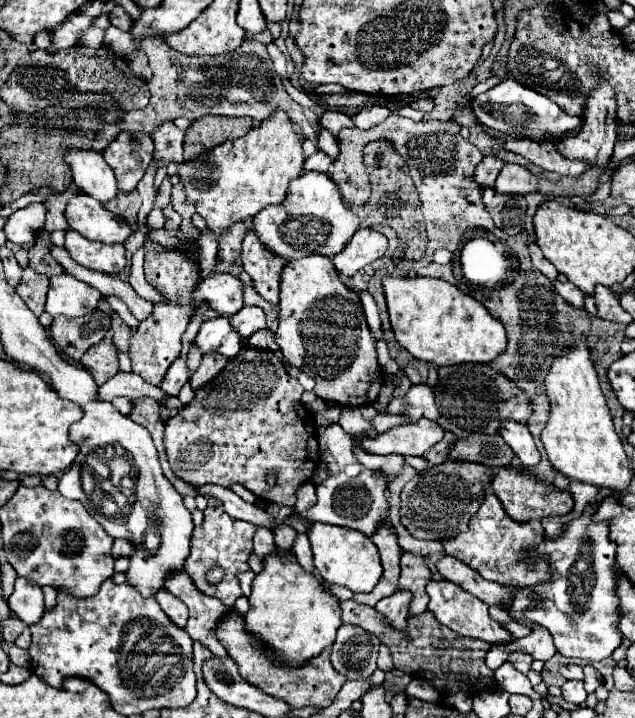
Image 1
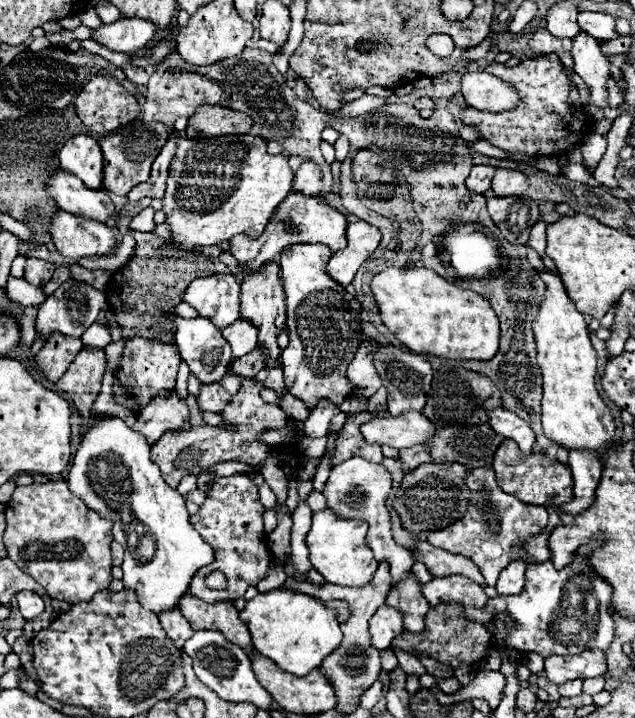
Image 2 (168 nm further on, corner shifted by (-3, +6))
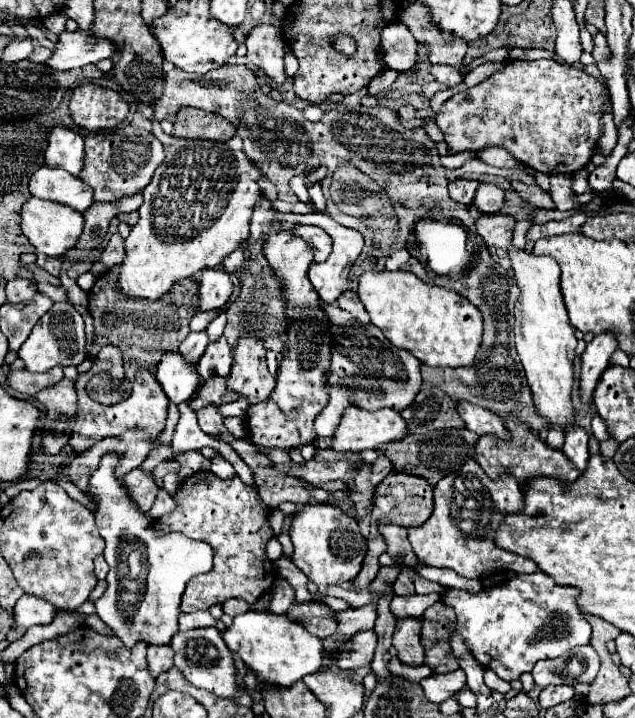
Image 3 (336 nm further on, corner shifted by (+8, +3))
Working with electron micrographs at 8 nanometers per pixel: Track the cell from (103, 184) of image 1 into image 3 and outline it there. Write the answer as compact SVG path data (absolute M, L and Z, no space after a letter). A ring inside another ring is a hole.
M54 127L44 155L48 167L58 167L74 177L80 177L84 167L84 139L68 127Z

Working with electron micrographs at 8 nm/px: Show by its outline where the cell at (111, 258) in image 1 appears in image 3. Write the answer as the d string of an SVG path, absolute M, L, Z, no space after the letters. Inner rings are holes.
M32 197L22 207L20 225L22 225L22 233L30 239L30 243L36 247L38 253L56 257L56 255L66 255L70 249L76 247L84 231L84 217L78 211L72 211L70 207L58 207L58 203L44 203L42 199Z

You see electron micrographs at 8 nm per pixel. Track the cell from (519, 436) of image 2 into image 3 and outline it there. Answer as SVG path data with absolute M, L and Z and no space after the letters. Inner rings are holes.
M458 401L458 413L466 427L478 435L496 435L500 439L512 439L504 421L484 407L472 405L468 401Z

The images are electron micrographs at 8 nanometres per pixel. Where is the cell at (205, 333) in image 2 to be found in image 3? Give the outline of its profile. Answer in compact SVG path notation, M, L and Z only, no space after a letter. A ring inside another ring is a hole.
M166 351L156 367L156 379L172 403L192 399L200 387L200 375L196 365L184 359L180 351Z

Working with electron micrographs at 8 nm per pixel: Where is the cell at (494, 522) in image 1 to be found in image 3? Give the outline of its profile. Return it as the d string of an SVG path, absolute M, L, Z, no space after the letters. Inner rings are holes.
M468 459L468 463L464 463L464 467L460 467L458 473L446 475L444 479L440 479L436 483L434 503L436 503L436 507L434 507L434 513L428 519L428 523L408 529L408 539L414 547L414 553L420 557L422 563L426 563L430 567L448 567L466 579L478 579L478 581L482 581L494 573L510 573L510 571L512 573L534 573L538 571L538 567L532 559L506 551L494 543L494 537L496 537L504 517L518 515L524 511L524 493L522 493L520 485L516 483L516 479L512 479L510 475L504 475L504 479L492 481L474 459Z

